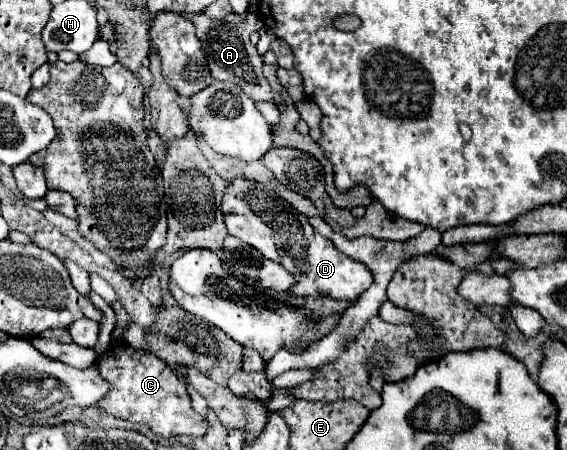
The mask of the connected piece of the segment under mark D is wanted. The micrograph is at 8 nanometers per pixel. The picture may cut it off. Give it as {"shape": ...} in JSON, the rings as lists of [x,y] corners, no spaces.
{"shape":[[[234,178],[228,182],[220,208],[230,236],[256,248],[296,276],[296,284],[292,286],[294,294],[324,294],[338,300],[354,300],[368,290],[372,278],[370,270],[362,266],[362,262],[342,254],[334,244],[328,244],[328,238],[310,226],[306,214],[298,212],[278,196],[268,196],[264,186],[258,182],[246,178]]]}

